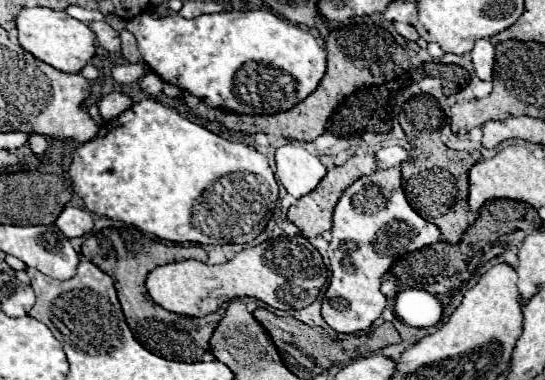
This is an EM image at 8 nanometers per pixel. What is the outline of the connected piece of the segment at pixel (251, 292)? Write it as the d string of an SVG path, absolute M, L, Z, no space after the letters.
M297 234L279 236L259 246L245 248L235 254L233 260L219 266L209 266L197 260L157 266L147 276L147 288L153 302L169 312L183 316L207 316L219 310L231 298L245 296L259 298L277 310L301 310L317 298L325 280L327 268L321 260L321 254L305 236Z

